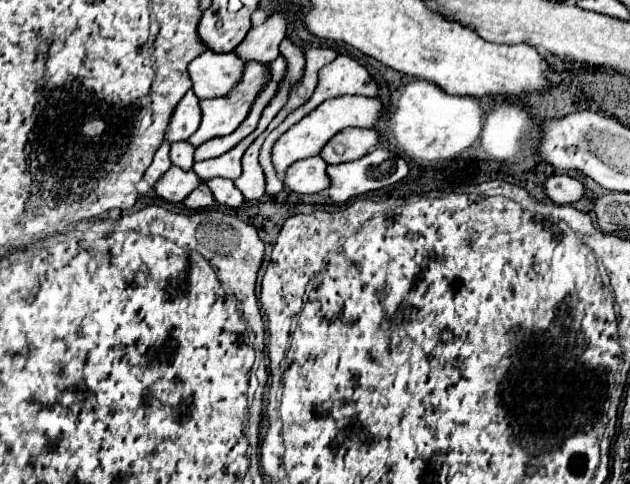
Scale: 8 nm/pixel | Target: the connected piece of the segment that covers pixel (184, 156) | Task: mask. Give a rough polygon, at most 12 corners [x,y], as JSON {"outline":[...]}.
{"outline":[[187,141],[171,145],[171,163],[189,171],[193,145]]}

